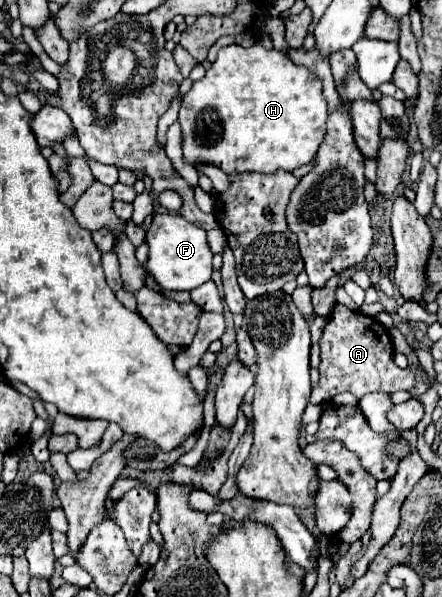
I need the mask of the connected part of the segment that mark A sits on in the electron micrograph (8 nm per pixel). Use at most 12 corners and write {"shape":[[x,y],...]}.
{"shape":[[342,304],[320,340],[312,404],[412,390],[374,318]]}

